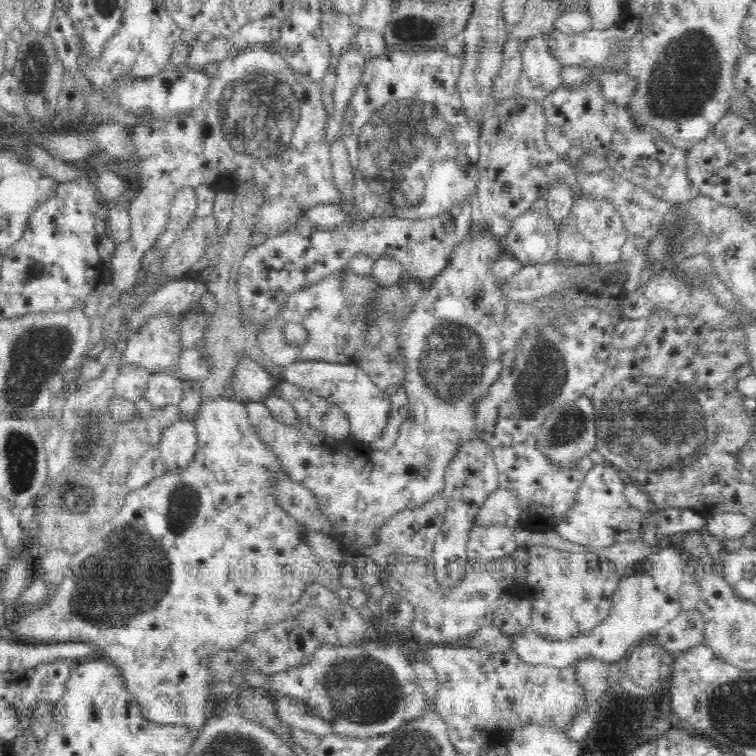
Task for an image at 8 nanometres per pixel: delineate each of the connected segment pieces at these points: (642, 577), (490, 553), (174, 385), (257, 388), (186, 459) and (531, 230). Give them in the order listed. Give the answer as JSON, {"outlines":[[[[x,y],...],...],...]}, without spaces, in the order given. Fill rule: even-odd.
{"outlines":[[[[674,540],[665,542],[656,553],[634,566],[634,574],[618,582],[609,615],[596,628],[563,641],[548,639],[530,627],[525,628],[520,634],[511,636],[509,650],[516,652],[526,664],[559,669],[574,667],[590,657],[608,664],[623,662],[637,645],[652,638],[658,629],[664,628],[681,613],[679,592],[687,581],[682,571],[686,557]]],[[[502,525],[473,526],[467,542],[467,559],[474,562],[489,562],[508,557],[510,552],[519,548],[512,532],[513,528]]],[[[154,374],[149,378],[146,387],[142,398],[153,407],[160,408],[168,404],[177,405],[182,400],[185,386],[175,376]]],[[[248,357],[233,372],[236,380],[236,393],[242,393],[248,400],[258,400],[270,393],[280,381],[273,380],[257,363]]],[[[180,418],[164,428],[156,448],[160,450],[167,470],[180,472],[188,467],[198,449],[192,420]]],[[[540,196],[524,214],[521,214],[512,222],[510,230],[506,232],[502,239],[502,243],[505,247],[505,252],[515,257],[521,266],[534,266],[552,263],[556,260],[558,240],[555,220],[552,220],[551,216],[549,216],[545,197]]]]}

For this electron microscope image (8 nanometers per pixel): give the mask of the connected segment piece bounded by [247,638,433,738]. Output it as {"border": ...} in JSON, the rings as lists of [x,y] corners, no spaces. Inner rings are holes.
{"border":[[[372,638],[365,645],[357,647],[322,645],[301,667],[276,673],[271,677],[260,675],[258,671],[252,671],[247,676],[250,678],[252,687],[262,687],[271,693],[278,693],[280,696],[288,695],[303,700],[312,713],[324,720],[329,720],[333,724],[334,733],[340,736],[362,738],[387,735],[402,727],[404,723],[409,723],[409,721],[414,721],[422,716],[433,702],[433,699],[416,684],[412,659],[402,653],[396,640],[392,642],[382,645]]]}

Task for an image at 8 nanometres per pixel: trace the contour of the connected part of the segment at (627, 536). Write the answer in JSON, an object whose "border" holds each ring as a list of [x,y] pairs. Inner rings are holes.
{"border":[[[597,461],[578,488],[576,502],[570,507],[567,517],[555,527],[558,536],[574,544],[592,547],[599,552],[618,542],[641,540],[653,515],[650,510],[641,512],[630,507],[622,495],[622,490],[623,484],[619,481],[618,469],[612,464]]]}

